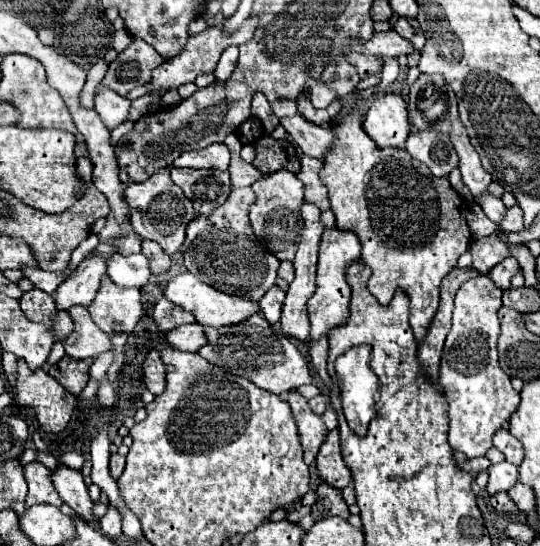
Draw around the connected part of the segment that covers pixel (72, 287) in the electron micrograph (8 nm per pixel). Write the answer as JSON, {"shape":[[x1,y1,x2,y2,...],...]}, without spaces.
{"shape":[[100,243,96,247,96,253,98,255,84,259,78,265,78,269,54,291,52,297,60,311,70,309,72,305,88,307,96,299,96,293,100,289,100,279,106,273,104,255,110,255,116,251,114,251,114,247,110,247,110,243]]}

